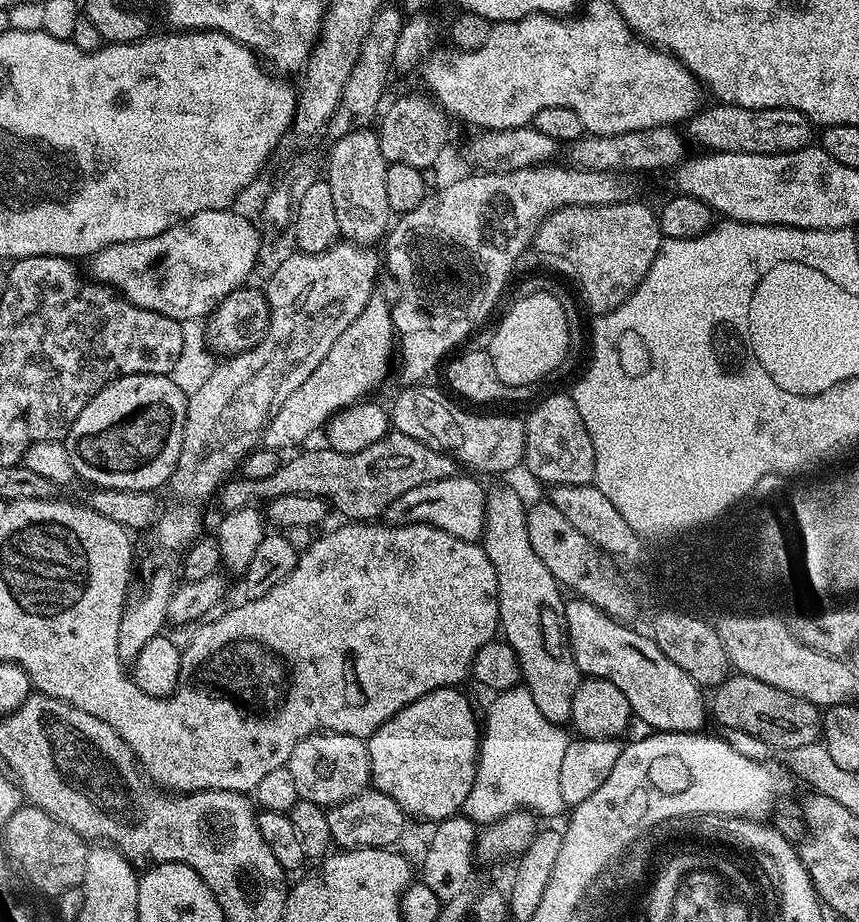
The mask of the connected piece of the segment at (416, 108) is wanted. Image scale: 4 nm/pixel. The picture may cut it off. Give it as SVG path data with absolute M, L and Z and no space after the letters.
M400 96L389 108L387 105L383 109L378 120L378 135L381 152L388 164L405 164L428 170L428 167L443 154L444 147L448 144L450 120L435 99L424 96Z

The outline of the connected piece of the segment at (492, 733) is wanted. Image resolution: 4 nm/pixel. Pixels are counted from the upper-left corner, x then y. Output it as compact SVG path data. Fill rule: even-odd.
M523 686L506 689L491 698L488 717L482 720L474 786L470 786L470 794L466 794L463 815L477 826L483 826L521 810L541 817L556 816L565 811L558 776L570 741L569 734L564 733L561 725L544 717Z

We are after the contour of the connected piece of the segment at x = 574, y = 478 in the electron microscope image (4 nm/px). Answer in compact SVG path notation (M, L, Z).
M571 395L548 396L524 420L526 430L526 450L523 467L536 480L547 486L582 486L596 479L594 466L594 442L586 434L586 422L578 414Z

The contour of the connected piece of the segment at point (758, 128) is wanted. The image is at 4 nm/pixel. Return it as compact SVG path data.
M713 104L714 106L708 108L708 106L703 107L697 112L695 115L691 117L686 122L686 128L688 128L688 132L686 131L687 137L691 140L691 138L698 142L702 146L706 146L705 149L709 151L718 151L718 152L744 152L744 153L788 153L788 152L796 152L798 149L802 149L807 147L810 143L810 130L812 130L811 121L807 120L807 118L800 112L794 111L793 108L748 108L748 107L739 107L737 104Z

